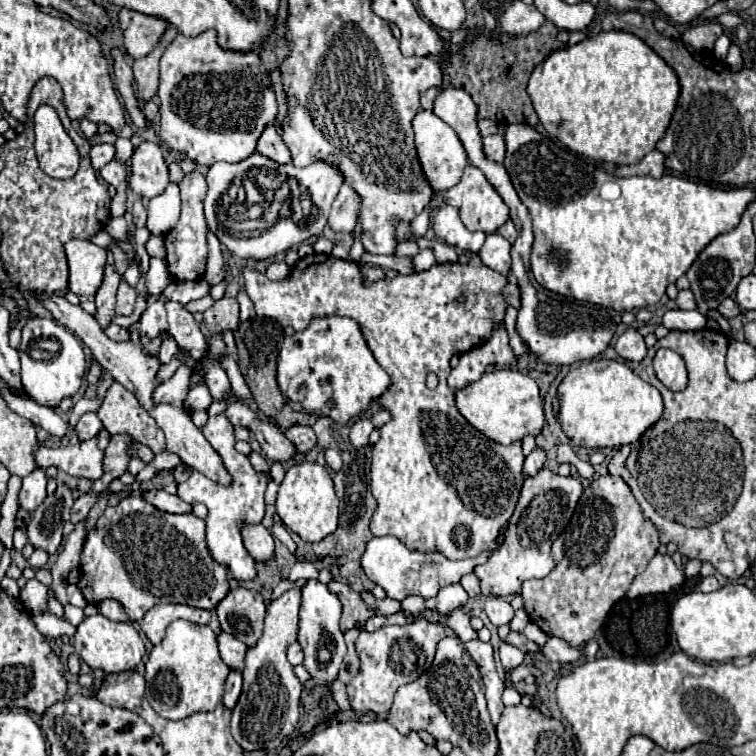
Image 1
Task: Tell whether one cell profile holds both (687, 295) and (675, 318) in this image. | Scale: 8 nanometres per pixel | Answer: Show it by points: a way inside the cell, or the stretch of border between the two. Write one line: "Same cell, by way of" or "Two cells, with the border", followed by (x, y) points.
Two cells, with the border (674, 306), (678, 309), (683, 310), (694, 310), (695, 308), (697, 308)

